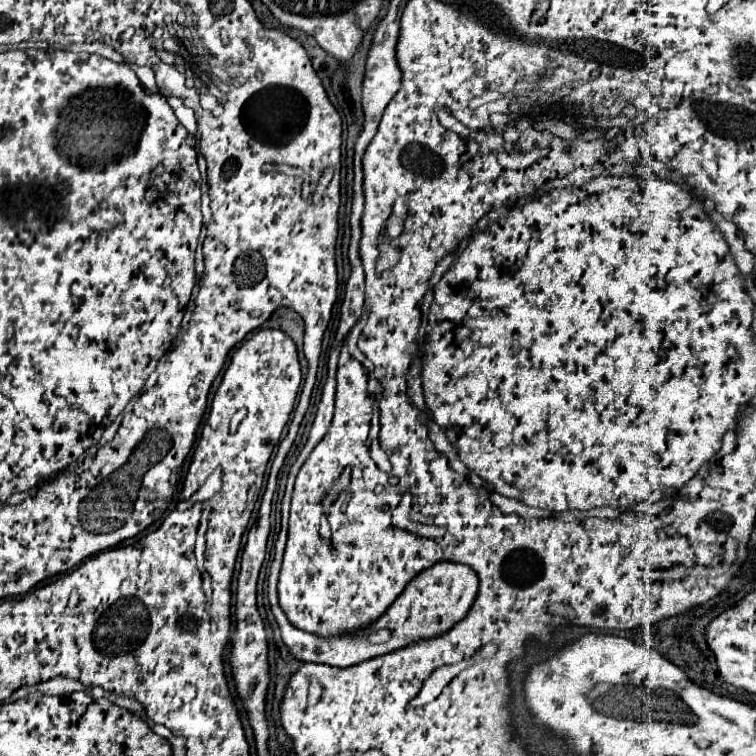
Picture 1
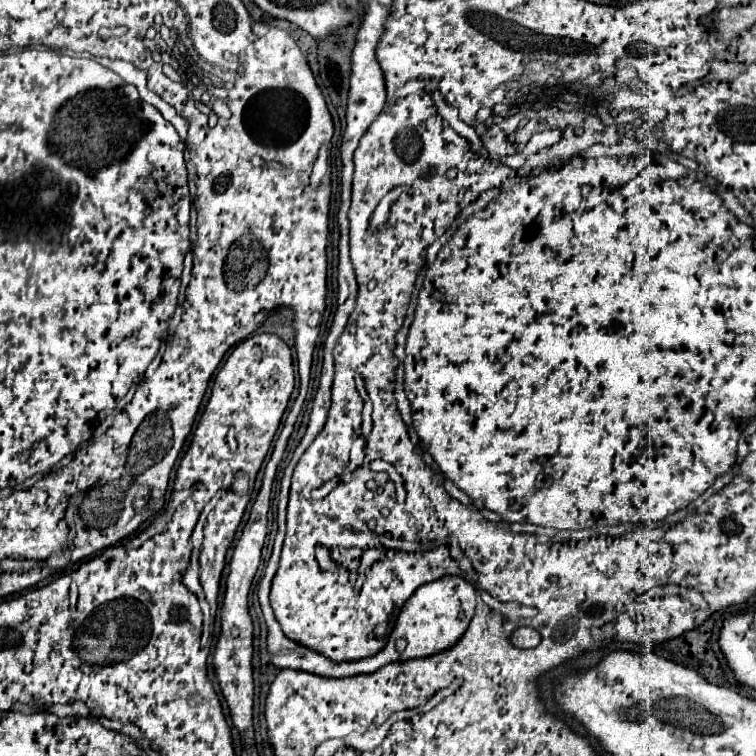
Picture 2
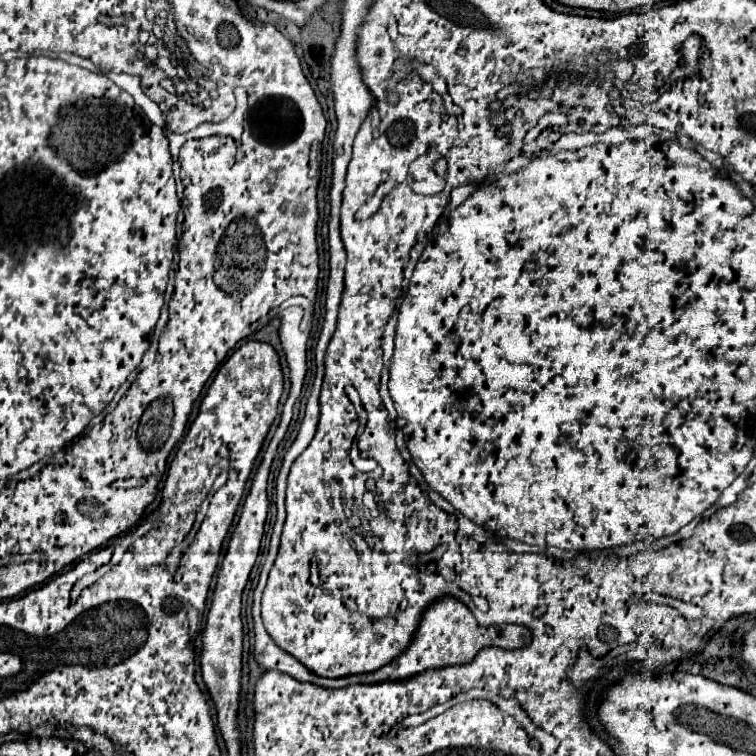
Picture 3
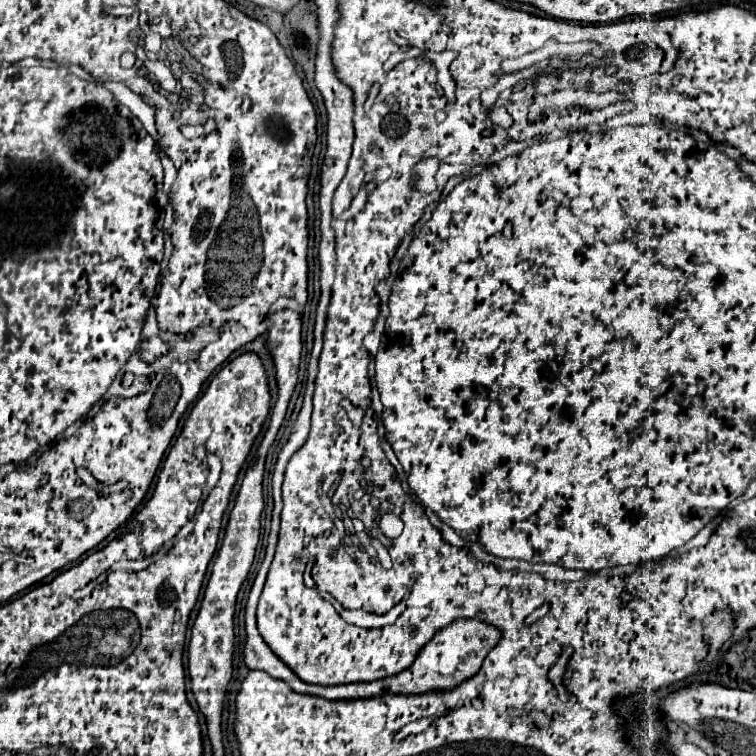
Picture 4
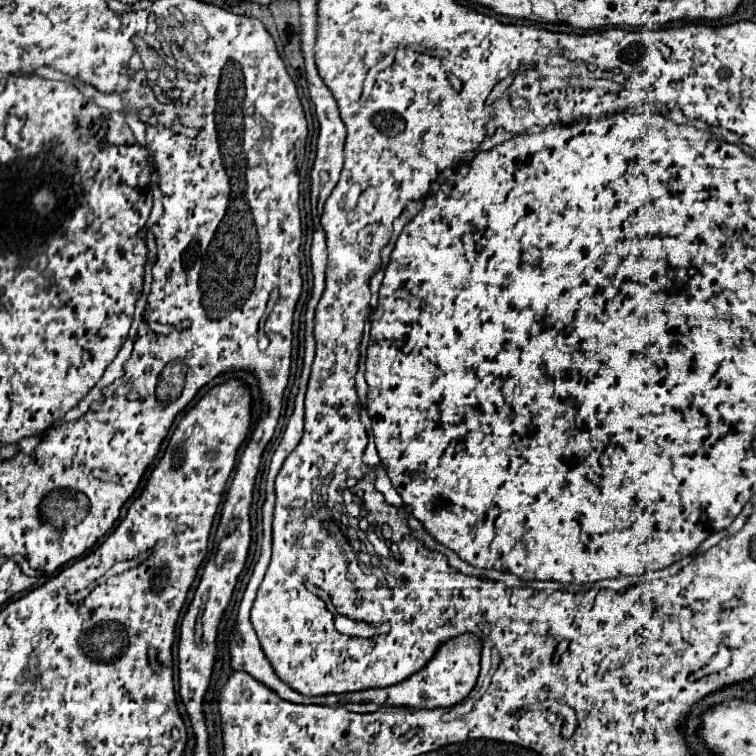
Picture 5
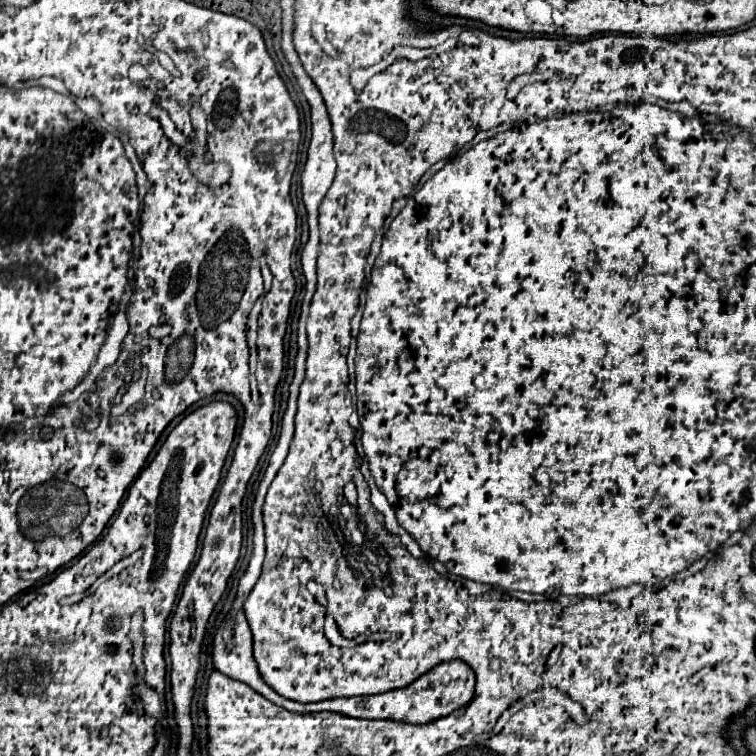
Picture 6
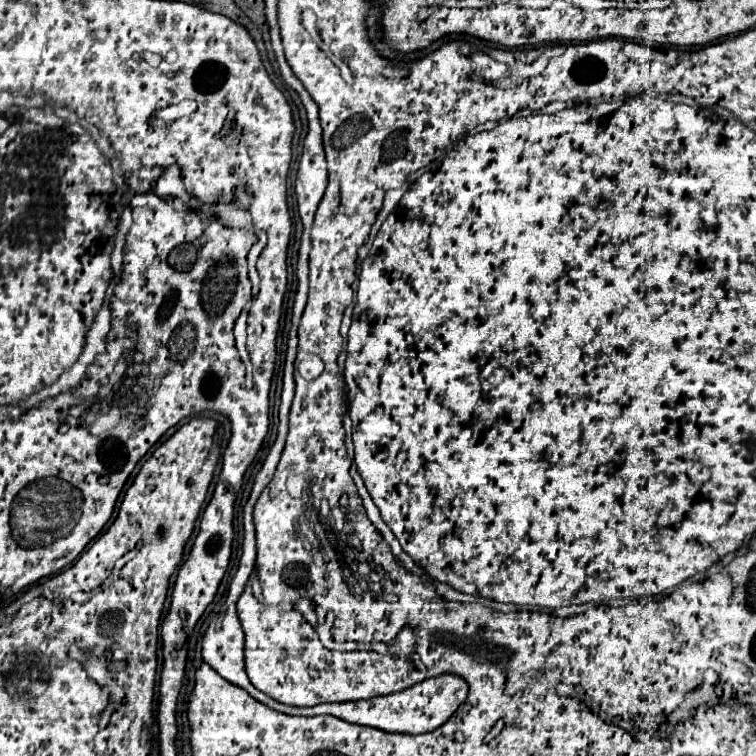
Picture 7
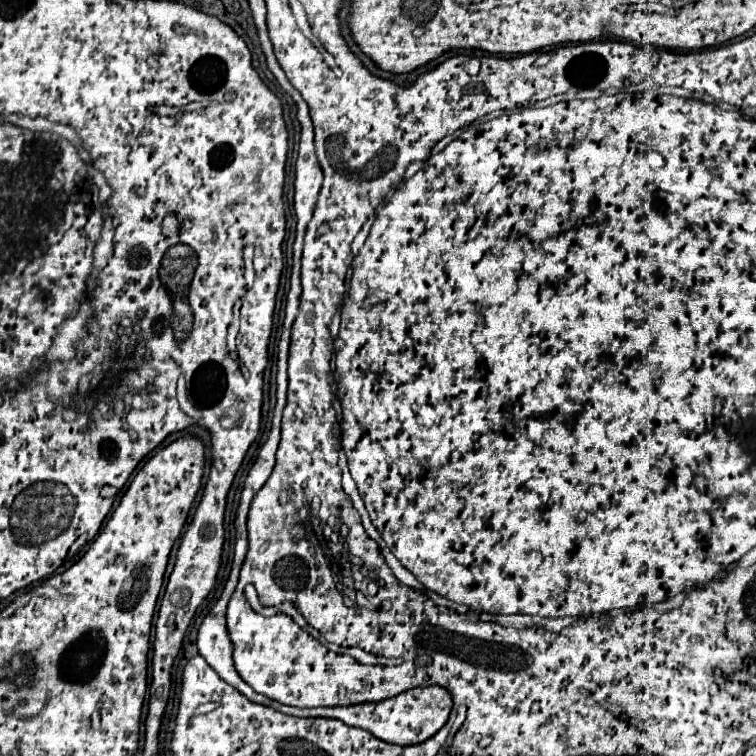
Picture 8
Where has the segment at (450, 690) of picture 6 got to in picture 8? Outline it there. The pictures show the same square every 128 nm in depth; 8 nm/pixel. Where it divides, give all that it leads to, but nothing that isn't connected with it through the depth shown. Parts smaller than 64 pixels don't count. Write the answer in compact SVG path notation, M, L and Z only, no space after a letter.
M426 686L426 688L412 688L406 690L394 698L382 700L382 702L364 702L364 704L352 704L352 706L334 706L334 708L294 708L280 704L278 708L284 714L292 716L324 716L324 718L336 718L342 720L348 726L356 726L362 730L372 732L376 738L386 740L390 744L410 746L420 744L434 736L448 720L452 710L452 694L442 686Z

